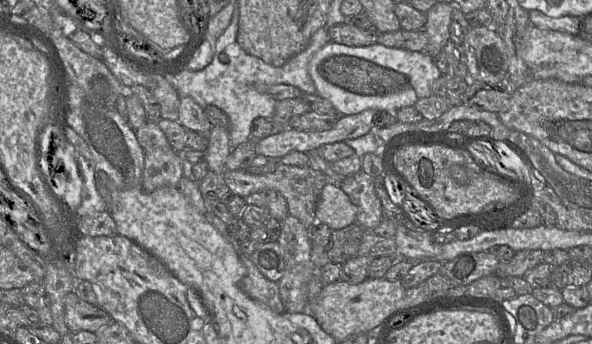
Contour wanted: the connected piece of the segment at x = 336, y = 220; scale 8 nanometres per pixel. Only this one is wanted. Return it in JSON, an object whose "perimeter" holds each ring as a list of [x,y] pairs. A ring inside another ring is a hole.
{"perimeter":[[[328,181],[316,205],[316,221],[333,230],[356,222],[357,208],[338,183]]]}

